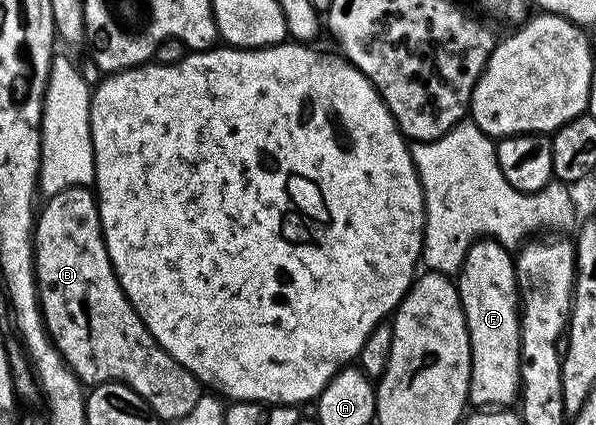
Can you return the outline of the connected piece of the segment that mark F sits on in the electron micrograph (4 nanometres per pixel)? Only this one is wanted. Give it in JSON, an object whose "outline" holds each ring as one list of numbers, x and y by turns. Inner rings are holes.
{"outline":[[480,239,467,248,457,274,459,298,471,344,471,378,467,400,475,407,511,407,521,393,521,331,519,286,515,284,512,250,500,241]]}

